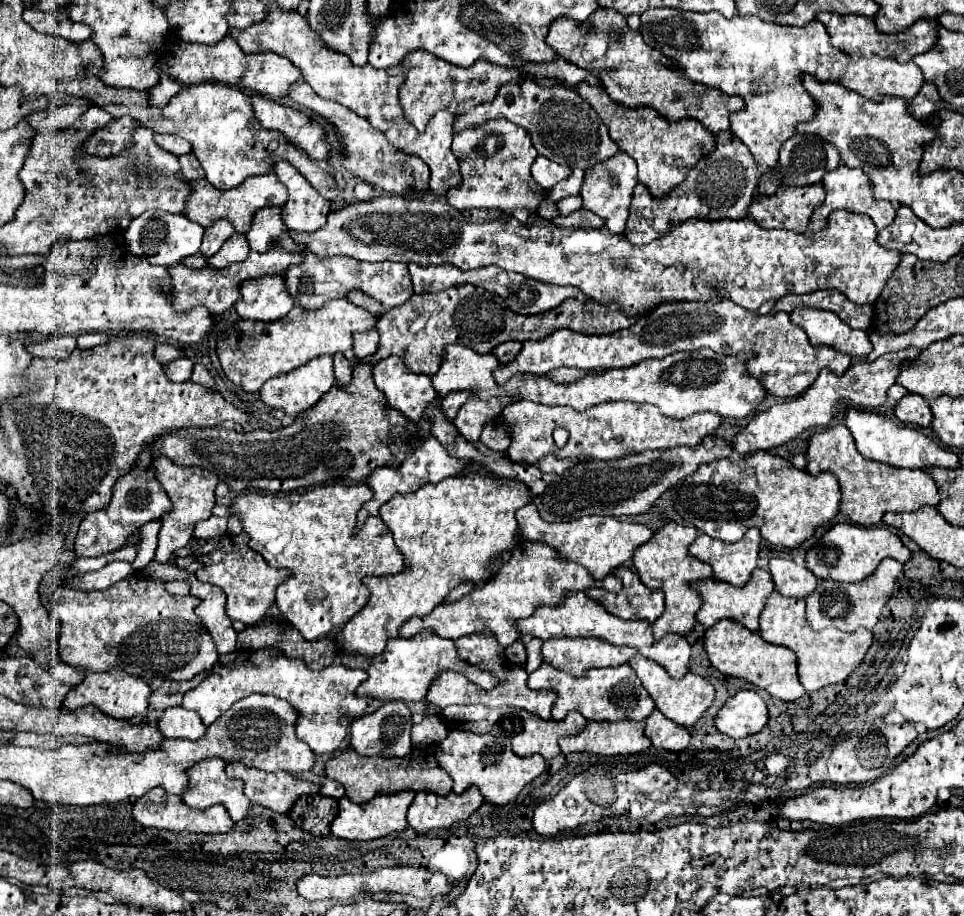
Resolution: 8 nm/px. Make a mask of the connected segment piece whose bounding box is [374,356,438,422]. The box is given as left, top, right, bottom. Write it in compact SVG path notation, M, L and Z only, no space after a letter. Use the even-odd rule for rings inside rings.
M396 356L376 364L374 382L386 394L388 406L400 410L414 422L422 418L424 408L438 396L436 390L432 390L430 376L410 372L404 360Z

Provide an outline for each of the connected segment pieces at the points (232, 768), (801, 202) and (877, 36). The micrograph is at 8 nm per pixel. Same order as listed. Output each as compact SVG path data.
M242 762L228 764L226 774L228 778L236 778L244 782L244 796L250 802L256 802L274 812L288 812L300 796L316 794L320 788L312 782L298 780L284 770L264 772L264 770L248 768Z
M812 184L804 188L786 188L782 194L756 196L750 214L764 228L784 228L806 232L812 210L822 204L824 188L822 184Z
M820 12L820 14L816 14L816 20L820 20L826 26L830 42L848 56L864 56L864 58L882 56L882 58L900 58L900 62L908 62L912 56L930 50L936 42L936 22L932 22L932 20L914 22L914 26L908 26L908 30L896 32L896 34L878 32L872 18L860 15L842 16L830 14L830 12Z

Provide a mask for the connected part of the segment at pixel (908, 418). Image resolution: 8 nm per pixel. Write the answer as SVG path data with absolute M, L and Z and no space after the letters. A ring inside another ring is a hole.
M906 394L894 408L894 416L902 422L902 424L910 424L910 426L920 426L926 428L930 426L932 420L932 412L930 406L924 398L920 398L918 394Z

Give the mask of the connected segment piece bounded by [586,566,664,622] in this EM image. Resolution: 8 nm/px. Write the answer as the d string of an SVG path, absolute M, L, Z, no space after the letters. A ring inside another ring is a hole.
M620 566L612 574L616 574L616 578L620 578L622 590L608 592L604 588L592 588L592 590L586 590L588 598L600 602L610 614L624 618L624 620L644 618L648 622L654 622L662 614L662 610L664 610L664 592L662 590L646 588L640 582L638 574L624 566Z

